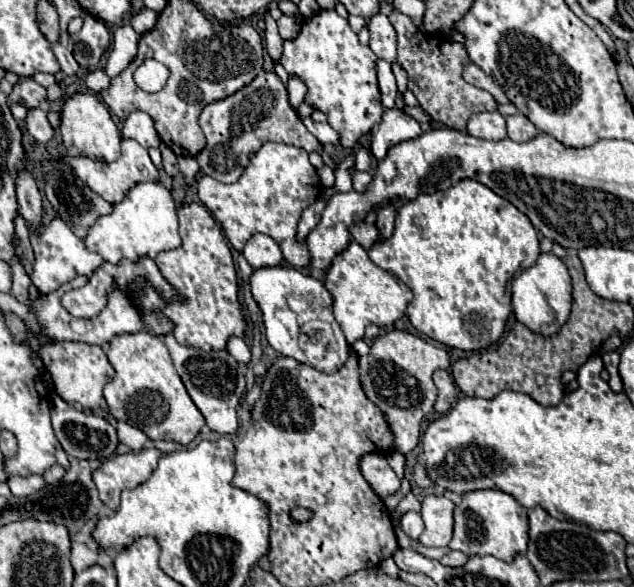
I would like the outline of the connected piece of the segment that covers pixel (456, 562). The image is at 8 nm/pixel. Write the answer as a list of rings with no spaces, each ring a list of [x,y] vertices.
[[[450,550],[446,556],[440,558],[440,562],[444,566],[462,566],[462,564],[466,564],[466,560],[468,560],[468,556],[464,552],[458,552],[458,550]]]

